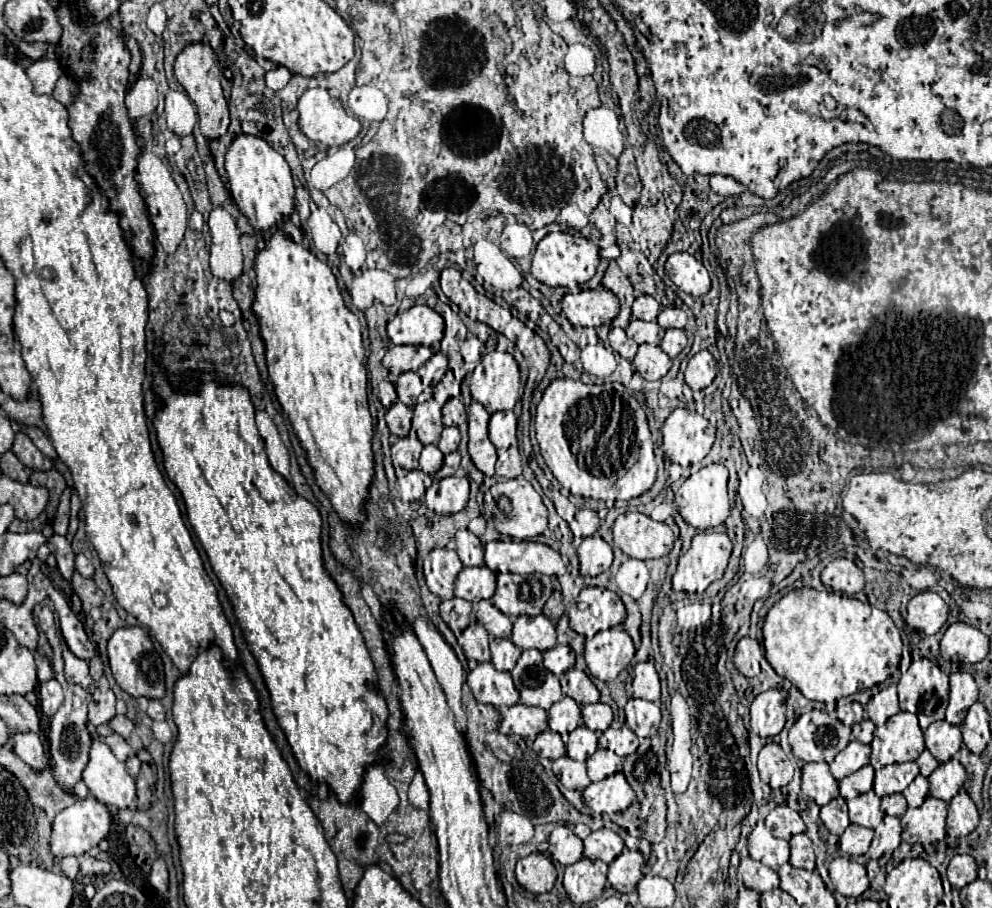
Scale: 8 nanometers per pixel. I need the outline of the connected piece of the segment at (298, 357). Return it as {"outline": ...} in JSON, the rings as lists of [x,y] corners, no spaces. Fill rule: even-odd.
{"outline":[[[277,230],[271,234],[271,238],[265,242],[265,246],[261,250],[257,250],[257,256],[255,256],[255,300],[253,300],[253,312],[255,312],[255,318],[259,322],[259,334],[261,334],[261,340],[265,342],[265,358],[267,358],[267,368],[269,368],[269,378],[275,386],[275,396],[283,408],[283,412],[287,414],[289,422],[293,424],[293,430],[295,434],[299,436],[301,440],[301,446],[305,448],[305,454],[307,454],[307,460],[309,464],[313,466],[313,472],[315,472],[315,482],[319,484],[319,488],[331,498],[331,504],[335,508],[335,512],[345,520],[345,522],[351,522],[351,524],[357,524],[357,522],[363,522],[363,500],[367,498],[367,488],[371,484],[371,478],[373,478],[373,452],[371,452],[371,436],[373,436],[373,420],[371,420],[371,414],[369,414],[369,408],[367,408],[367,368],[365,368],[365,348],[363,348],[363,340],[361,340],[361,324],[359,324],[359,318],[345,306],[343,302],[343,296],[339,292],[339,286],[337,286],[337,280],[331,272],[331,268],[321,262],[311,250],[307,250],[305,246],[293,242],[293,238],[289,234],[285,234],[283,230]]]}

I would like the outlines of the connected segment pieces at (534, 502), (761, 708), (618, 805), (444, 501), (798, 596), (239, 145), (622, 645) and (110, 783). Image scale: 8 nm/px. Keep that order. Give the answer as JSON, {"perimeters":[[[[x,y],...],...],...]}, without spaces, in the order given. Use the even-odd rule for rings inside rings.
{"perimeters":[[[[523,476],[513,480],[499,480],[495,486],[491,486],[491,494],[497,502],[497,508],[501,510],[501,514],[493,522],[503,536],[509,536],[513,540],[531,540],[547,530],[547,508],[535,488]]],[[[767,690],[751,702],[751,730],[761,738],[777,736],[785,726],[785,696]]],[[[621,772],[599,782],[591,782],[583,790],[583,802],[593,812],[599,812],[599,814],[623,812],[629,808],[633,800],[635,800],[635,792]]],[[[465,476],[433,480],[427,490],[427,506],[437,514],[455,514],[467,506],[469,493],[470,482]]],[[[813,588],[791,590],[769,610],[763,626],[763,646],[773,670],[797,686],[805,698],[819,702],[835,702],[885,682],[899,670],[903,648],[901,634],[885,610],[859,602],[857,598],[817,592]]],[[[239,132],[225,154],[225,170],[233,200],[255,230],[267,230],[293,212],[295,196],[289,166],[285,158],[265,140]]],[[[623,626],[597,632],[591,640],[585,642],[585,662],[589,672],[607,684],[629,666],[633,656],[635,648]]],[[[93,740],[91,744],[83,782],[99,802],[111,808],[127,808],[135,800],[135,780],[101,740]]]]}

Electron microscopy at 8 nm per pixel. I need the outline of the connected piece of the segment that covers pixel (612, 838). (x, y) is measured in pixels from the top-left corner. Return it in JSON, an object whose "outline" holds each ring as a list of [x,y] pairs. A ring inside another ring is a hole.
{"outline":[[[601,828],[591,832],[583,840],[583,845],[583,854],[586,858],[589,858],[589,860],[603,860],[605,864],[613,862],[625,846],[623,840],[609,828]]]}

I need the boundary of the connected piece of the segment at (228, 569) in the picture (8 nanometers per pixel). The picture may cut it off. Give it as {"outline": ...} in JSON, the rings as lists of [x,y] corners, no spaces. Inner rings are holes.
{"outline":[[[153,368],[153,372],[155,372],[155,390],[163,400],[163,406],[157,412],[157,416],[153,420],[153,426],[157,428],[157,440],[159,440],[159,446],[163,450],[165,472],[167,472],[169,480],[175,482],[175,486],[179,488],[181,496],[185,500],[185,506],[187,506],[189,522],[191,522],[201,546],[205,548],[205,552],[209,556],[209,562],[211,562],[211,568],[213,568],[215,576],[219,578],[221,586],[225,588],[225,592],[227,592],[227,596],[229,596],[229,600],[235,608],[235,616],[237,616],[237,620],[243,628],[243,634],[247,638],[247,644],[249,644],[253,656],[259,662],[259,670],[261,670],[261,674],[265,678],[265,684],[267,684],[267,690],[271,694],[271,704],[273,704],[273,712],[277,716],[277,722],[283,728],[301,770],[315,784],[327,784],[329,790],[335,794],[335,798],[341,804],[351,804],[351,802],[359,800],[363,774],[367,772],[367,768],[373,766],[373,764],[383,764],[383,756],[379,756],[379,748],[383,748],[383,740],[387,740],[387,716],[389,716],[389,712],[387,712],[385,698],[377,690],[377,674],[375,674],[371,656],[365,648],[363,636],[361,636],[359,628],[355,626],[351,610],[343,602],[343,594],[341,594],[337,582],[325,570],[323,550],[321,550],[321,526],[323,526],[321,514],[311,502],[301,498],[293,490],[293,486],[289,486],[283,480],[281,474],[277,474],[269,466],[267,454],[265,454],[265,444],[263,444],[263,440],[259,436],[259,430],[257,430],[257,424],[255,424],[255,408],[253,408],[253,402],[249,400],[249,392],[243,386],[225,386],[225,384],[217,382],[215,374],[203,374],[201,376],[203,384],[199,386],[197,394],[193,394],[193,396],[191,394],[175,394],[175,392],[171,392],[169,384],[165,382],[161,370]]]}

